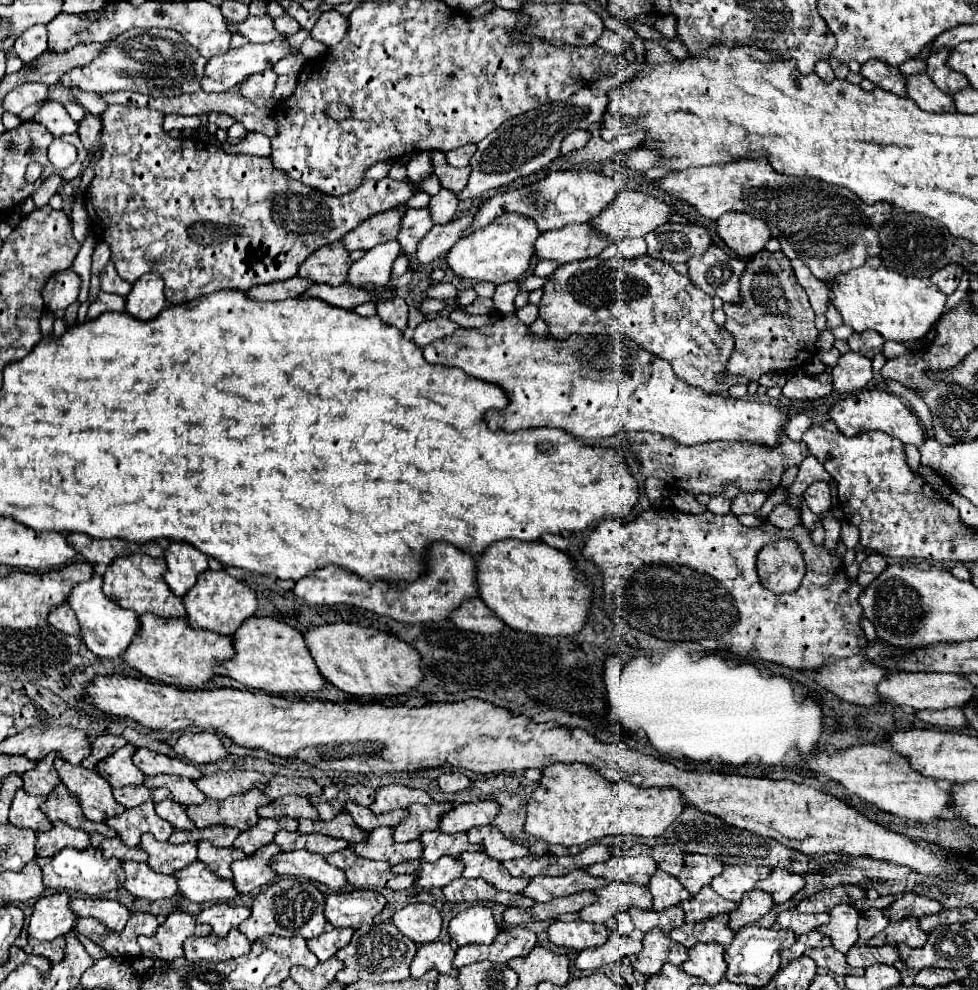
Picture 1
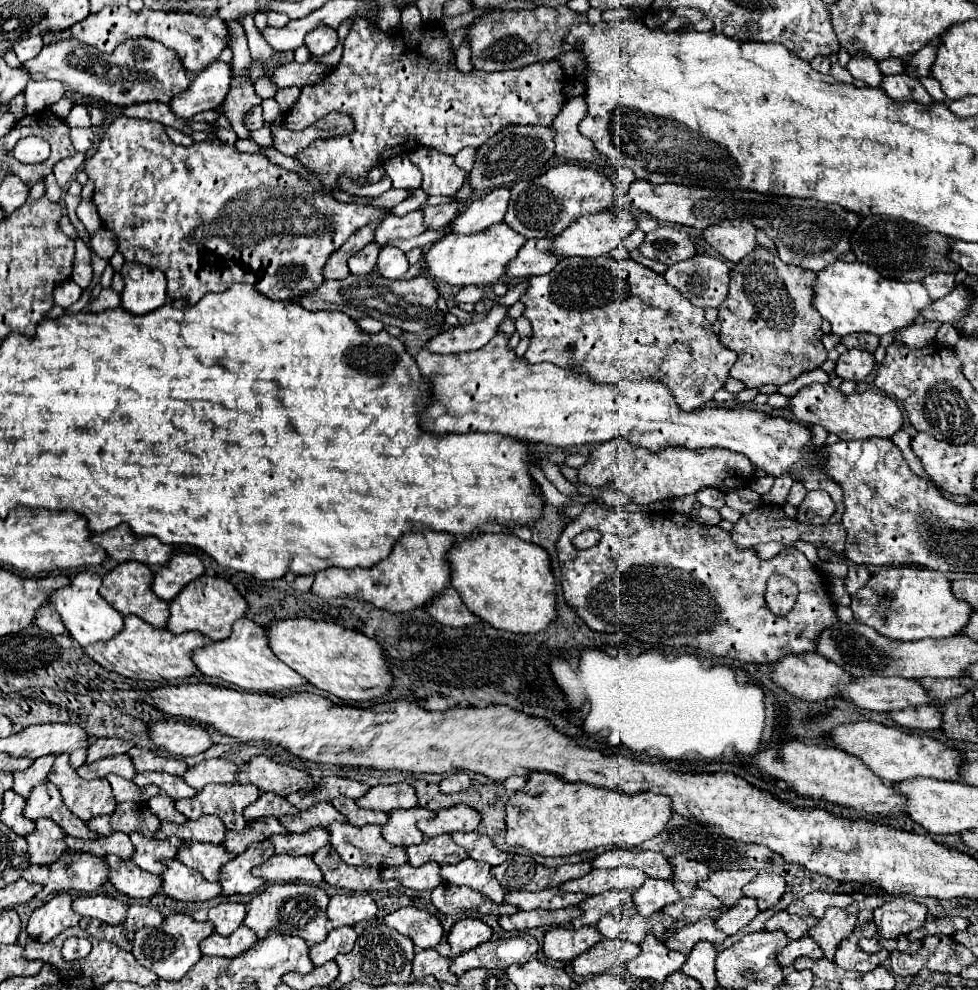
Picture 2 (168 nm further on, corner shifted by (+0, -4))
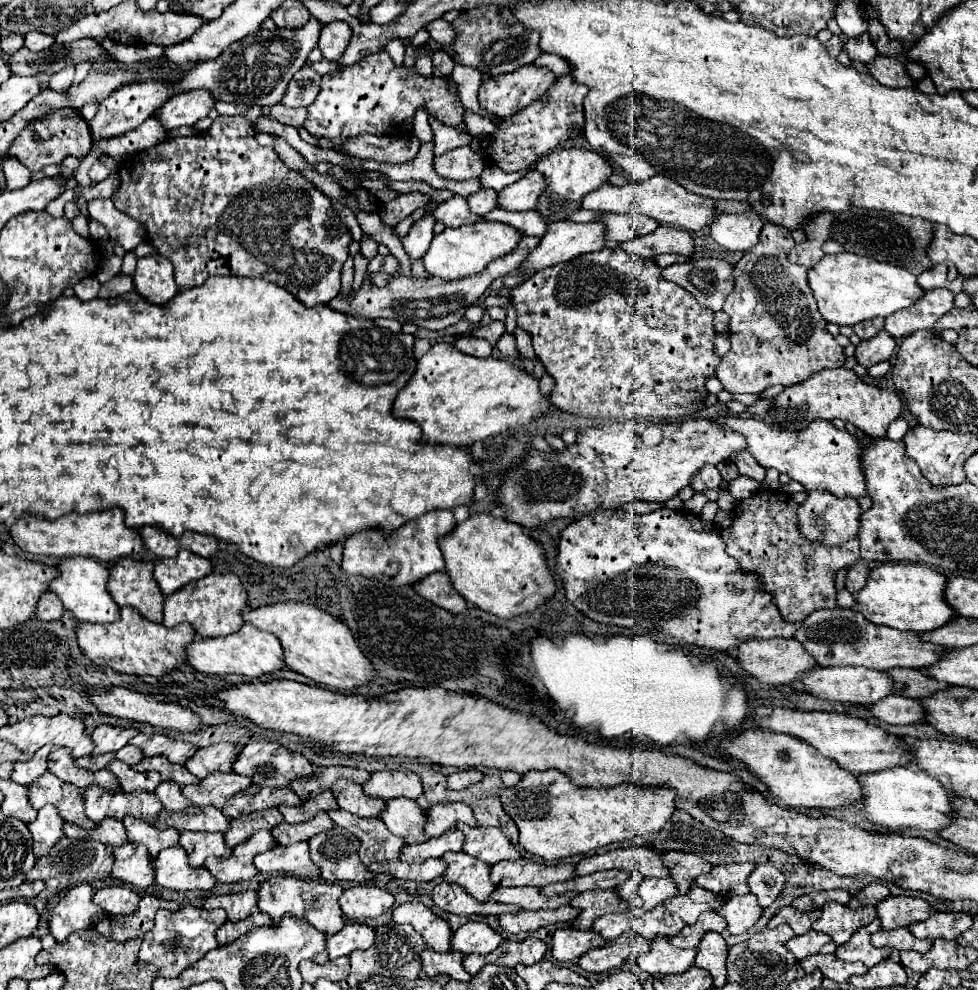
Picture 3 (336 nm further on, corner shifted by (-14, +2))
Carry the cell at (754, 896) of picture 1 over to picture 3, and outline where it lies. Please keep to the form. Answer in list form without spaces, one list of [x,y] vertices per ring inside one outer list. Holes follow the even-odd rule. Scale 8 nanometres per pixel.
[[[744,894],[744,896],[730,898],[724,904],[724,908],[720,908],[716,912],[726,918],[728,934],[744,934],[748,928],[752,928],[760,920],[764,910],[760,908],[756,896]]]

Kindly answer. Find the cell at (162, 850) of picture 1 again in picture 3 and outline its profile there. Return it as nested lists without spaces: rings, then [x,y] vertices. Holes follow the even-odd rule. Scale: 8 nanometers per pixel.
[[[132,816],[124,818],[124,826],[126,826],[126,832],[128,832],[130,842],[144,844],[148,848],[148,852],[150,852],[152,858],[158,856],[160,850],[164,850],[168,846],[174,846],[180,840],[180,832],[176,832],[174,828],[158,830],[156,826],[146,824],[142,820],[136,820]]]

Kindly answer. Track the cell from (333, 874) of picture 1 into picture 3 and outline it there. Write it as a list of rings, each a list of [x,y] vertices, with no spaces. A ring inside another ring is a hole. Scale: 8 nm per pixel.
[[[300,842],[294,846],[278,844],[276,848],[264,854],[258,854],[254,858],[254,864],[264,874],[282,872],[282,874],[298,876],[298,878],[312,878],[312,880],[320,878],[320,868],[310,858],[308,842]]]

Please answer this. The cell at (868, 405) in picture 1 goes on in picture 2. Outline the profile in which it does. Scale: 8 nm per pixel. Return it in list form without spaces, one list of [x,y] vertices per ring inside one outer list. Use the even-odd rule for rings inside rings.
[[[808,384],[800,388],[788,404],[798,422],[820,424],[828,432],[836,434],[840,440],[866,440],[872,436],[890,438],[894,432],[902,430],[902,412],[898,404],[892,398],[878,392],[842,394],[830,384]]]

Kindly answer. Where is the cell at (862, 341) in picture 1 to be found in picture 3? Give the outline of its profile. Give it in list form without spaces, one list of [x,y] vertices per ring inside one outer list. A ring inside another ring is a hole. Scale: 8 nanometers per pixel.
[[[866,320],[864,324],[856,324],[854,332],[860,336],[860,340],[868,340],[884,330],[884,320]]]

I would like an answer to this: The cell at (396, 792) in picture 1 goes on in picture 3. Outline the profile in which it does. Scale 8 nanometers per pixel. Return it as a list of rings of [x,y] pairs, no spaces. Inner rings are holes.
[[[382,770],[374,772],[368,784],[362,784],[364,792],[372,798],[392,800],[392,798],[412,798],[416,800],[422,796],[422,782],[420,776],[416,776],[410,770]]]

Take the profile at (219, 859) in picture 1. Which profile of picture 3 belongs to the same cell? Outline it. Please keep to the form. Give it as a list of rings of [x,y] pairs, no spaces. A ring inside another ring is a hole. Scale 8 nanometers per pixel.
[[[182,832],[180,846],[186,848],[192,866],[204,866],[206,858],[228,858],[232,850],[224,844],[224,834],[218,832]]]

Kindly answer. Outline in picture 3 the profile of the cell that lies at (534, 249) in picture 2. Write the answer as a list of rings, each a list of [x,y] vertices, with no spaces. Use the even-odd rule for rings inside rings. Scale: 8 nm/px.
[[[524,236],[520,242],[520,248],[516,252],[510,252],[508,256],[502,256],[500,260],[494,260],[484,268],[484,272],[460,280],[442,280],[442,278],[414,278],[414,276],[400,276],[392,278],[386,286],[376,286],[370,278],[364,278],[362,286],[358,290],[352,290],[348,294],[338,294],[334,300],[330,300],[330,308],[360,316],[360,318],[394,318],[400,324],[412,322],[418,328],[426,330],[444,330],[464,318],[464,312],[468,306],[472,306],[492,284],[492,280],[502,278],[506,274],[518,274],[520,266],[528,260],[530,252],[540,244],[540,236]]]

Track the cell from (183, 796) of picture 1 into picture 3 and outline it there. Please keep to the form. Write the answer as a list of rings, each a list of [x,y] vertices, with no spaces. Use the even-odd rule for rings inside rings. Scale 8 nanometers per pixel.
[[[154,756],[154,758],[144,758],[144,762],[136,764],[134,766],[138,772],[150,772],[150,770],[156,770],[164,776],[164,780],[170,780],[170,782],[176,782],[180,786],[186,786],[186,784],[200,784],[200,778],[192,776],[184,766],[180,764],[170,764],[168,760],[164,760],[164,756]]]

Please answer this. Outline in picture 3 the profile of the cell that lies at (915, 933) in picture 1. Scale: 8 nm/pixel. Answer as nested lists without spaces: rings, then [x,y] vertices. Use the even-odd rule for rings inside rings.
[[[898,928],[898,930],[880,930],[872,934],[874,946],[888,946],[896,950],[916,950],[916,952],[928,952],[932,948],[932,940],[920,940],[916,938],[908,928]]]

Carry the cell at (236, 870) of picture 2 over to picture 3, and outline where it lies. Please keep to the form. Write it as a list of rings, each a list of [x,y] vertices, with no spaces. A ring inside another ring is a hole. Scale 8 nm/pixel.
[[[256,832],[256,836],[252,836],[252,840],[240,844],[240,848],[234,848],[232,856],[228,860],[208,860],[208,864],[204,864],[204,868],[210,870],[210,874],[224,884],[234,884],[240,880],[252,880],[254,876],[258,876],[258,868],[254,866],[254,856],[262,854],[270,848],[276,846],[276,840],[272,838],[270,832]]]

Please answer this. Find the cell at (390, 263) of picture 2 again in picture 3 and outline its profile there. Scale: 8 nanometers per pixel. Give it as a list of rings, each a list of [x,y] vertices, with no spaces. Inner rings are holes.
[[[426,216],[426,218],[414,222],[410,232],[402,238],[402,246],[404,246],[404,250],[412,262],[422,258],[424,252],[428,250],[430,240],[434,238],[432,228],[434,228],[434,220],[432,220],[432,216]]]

